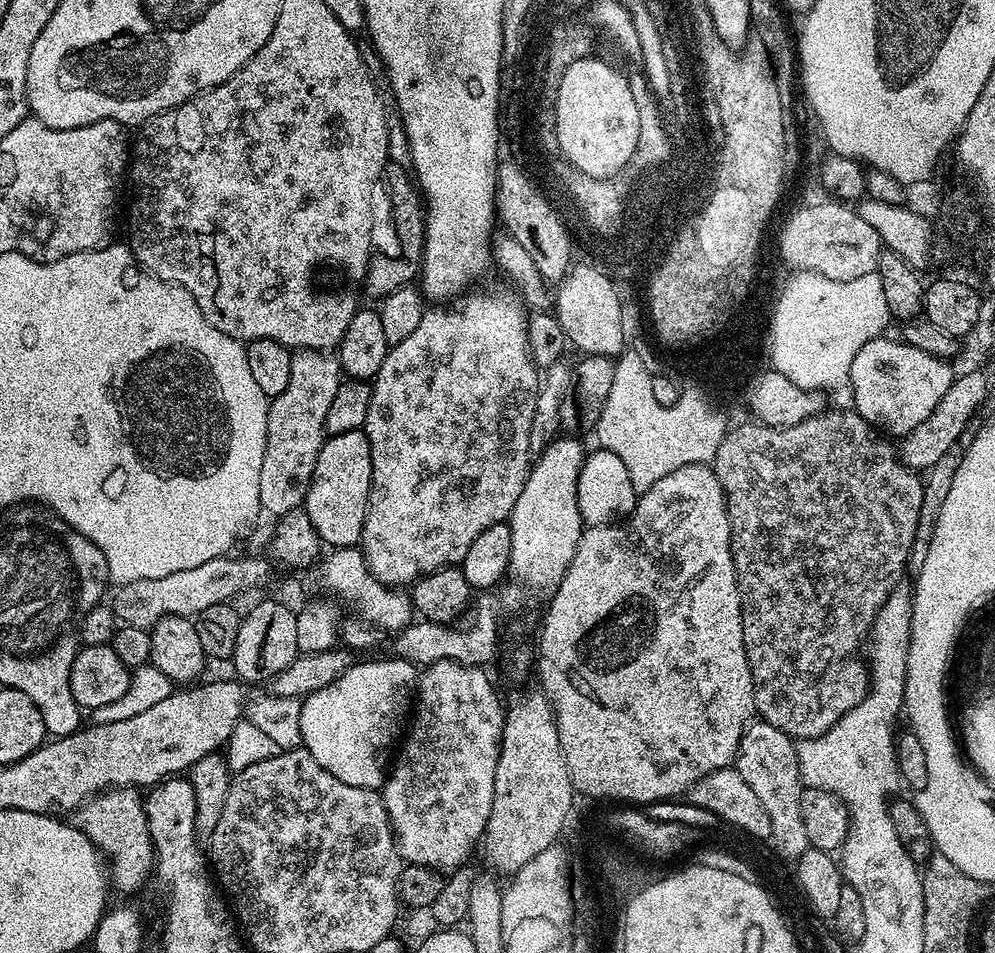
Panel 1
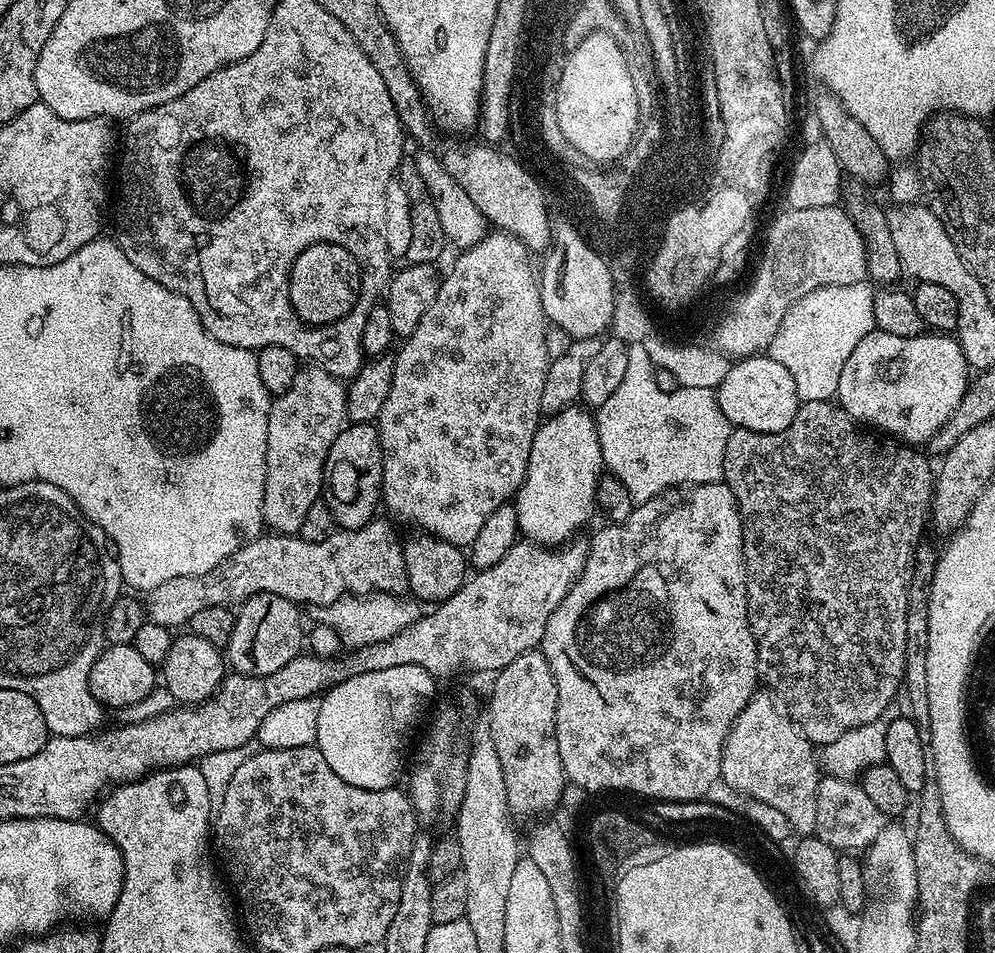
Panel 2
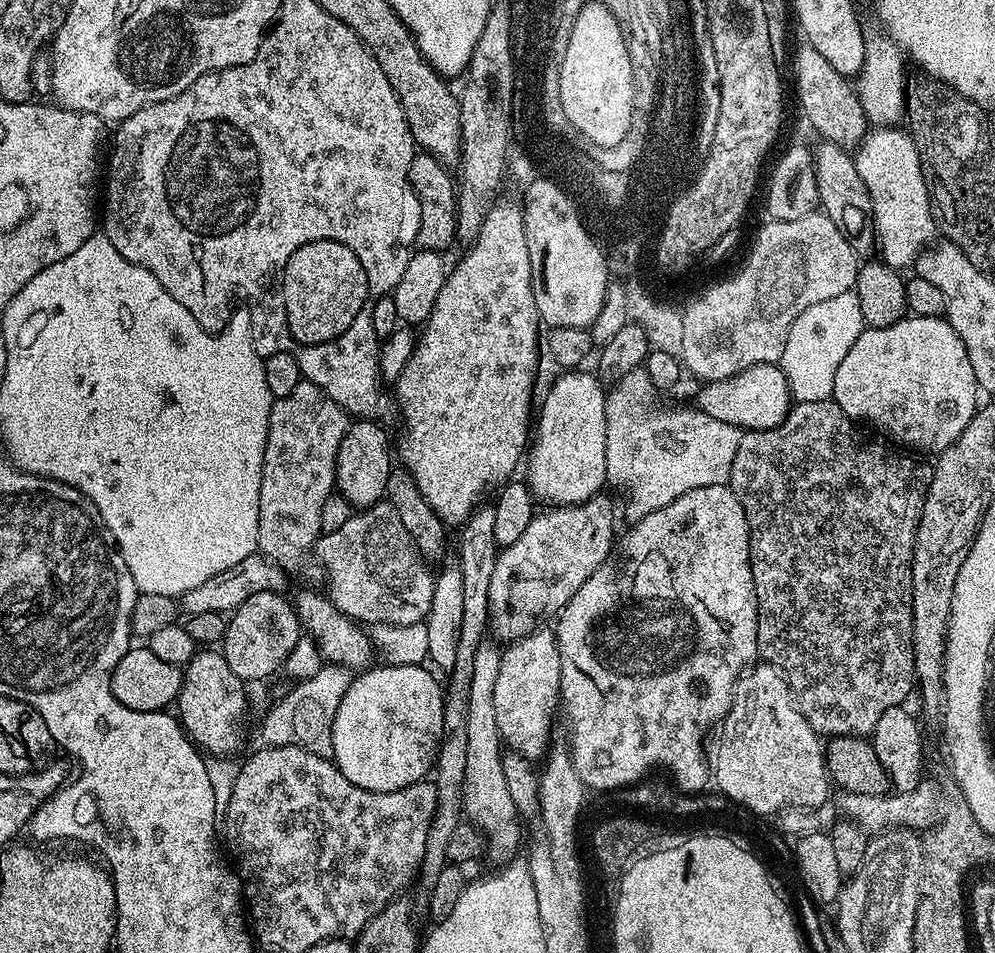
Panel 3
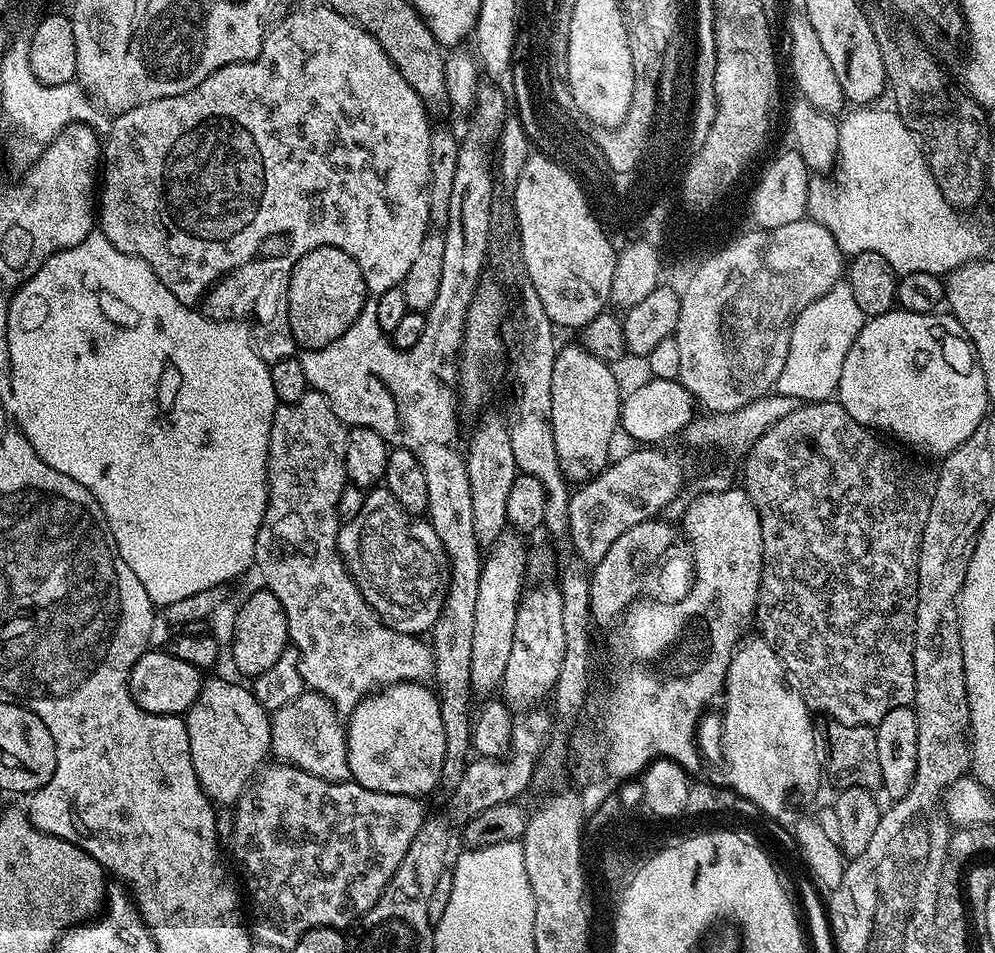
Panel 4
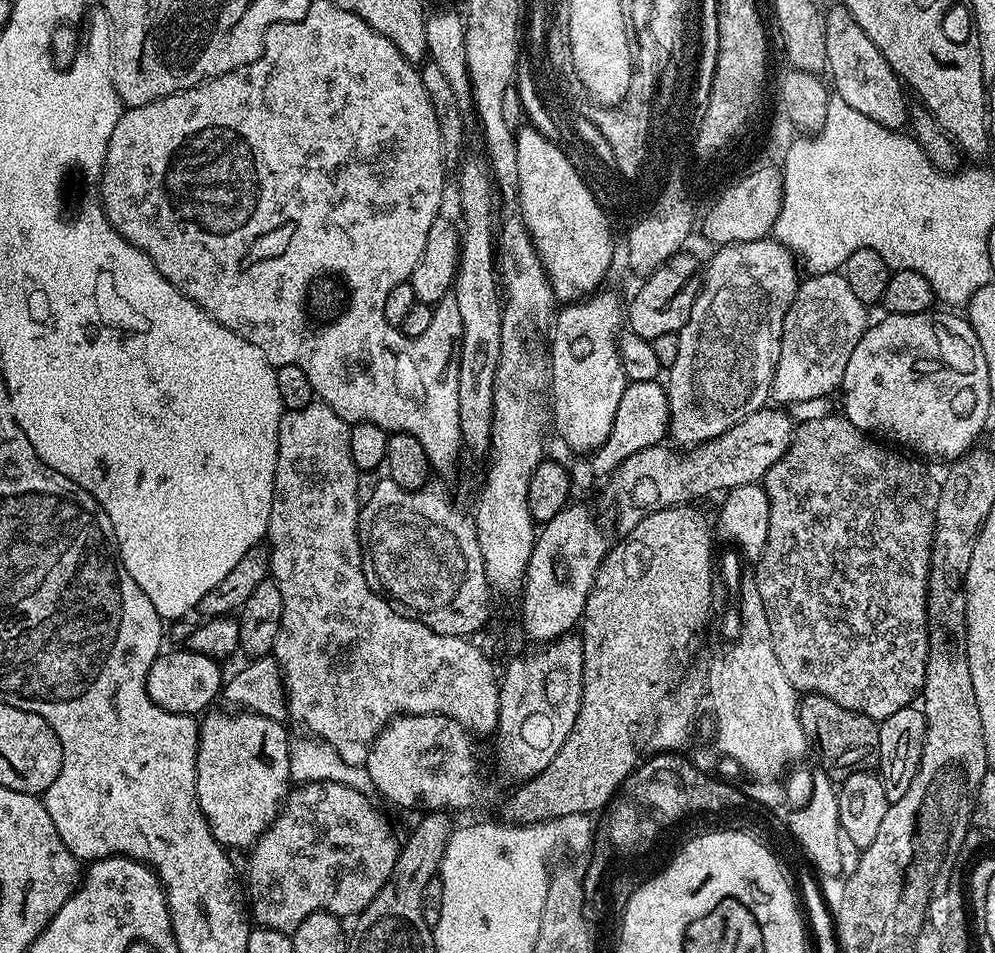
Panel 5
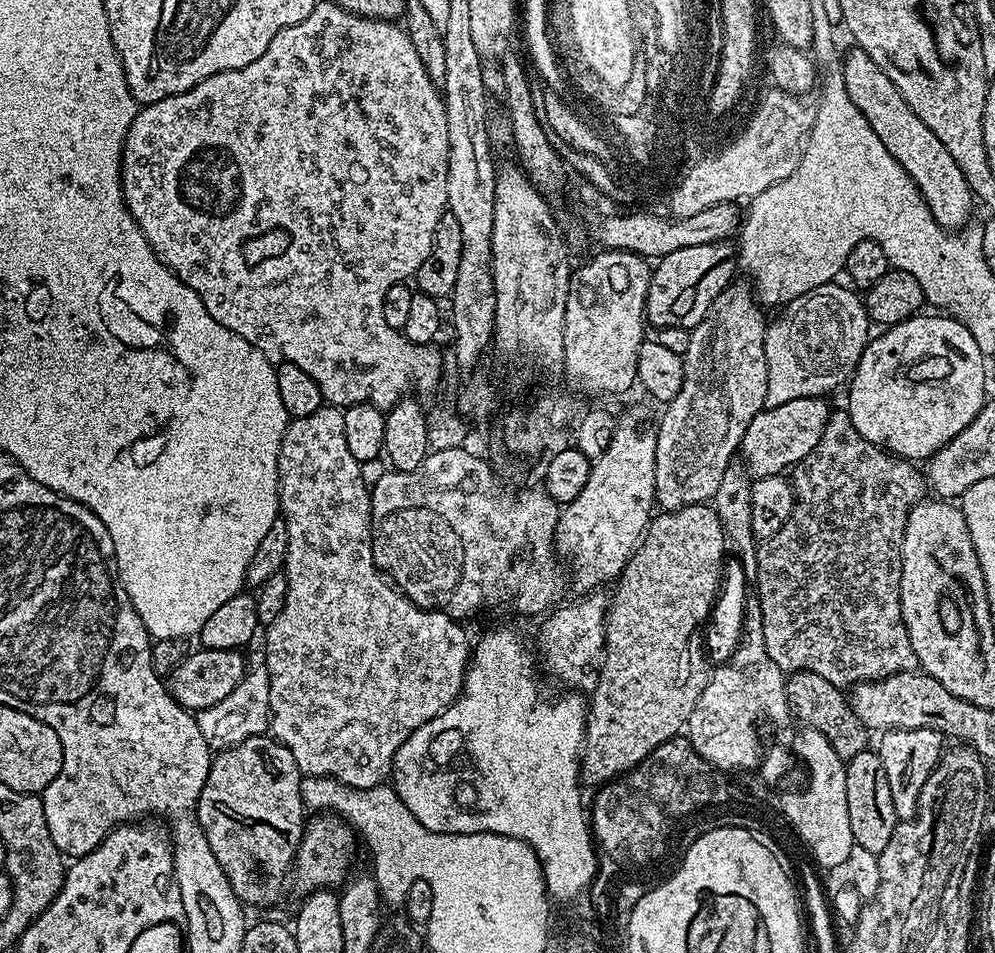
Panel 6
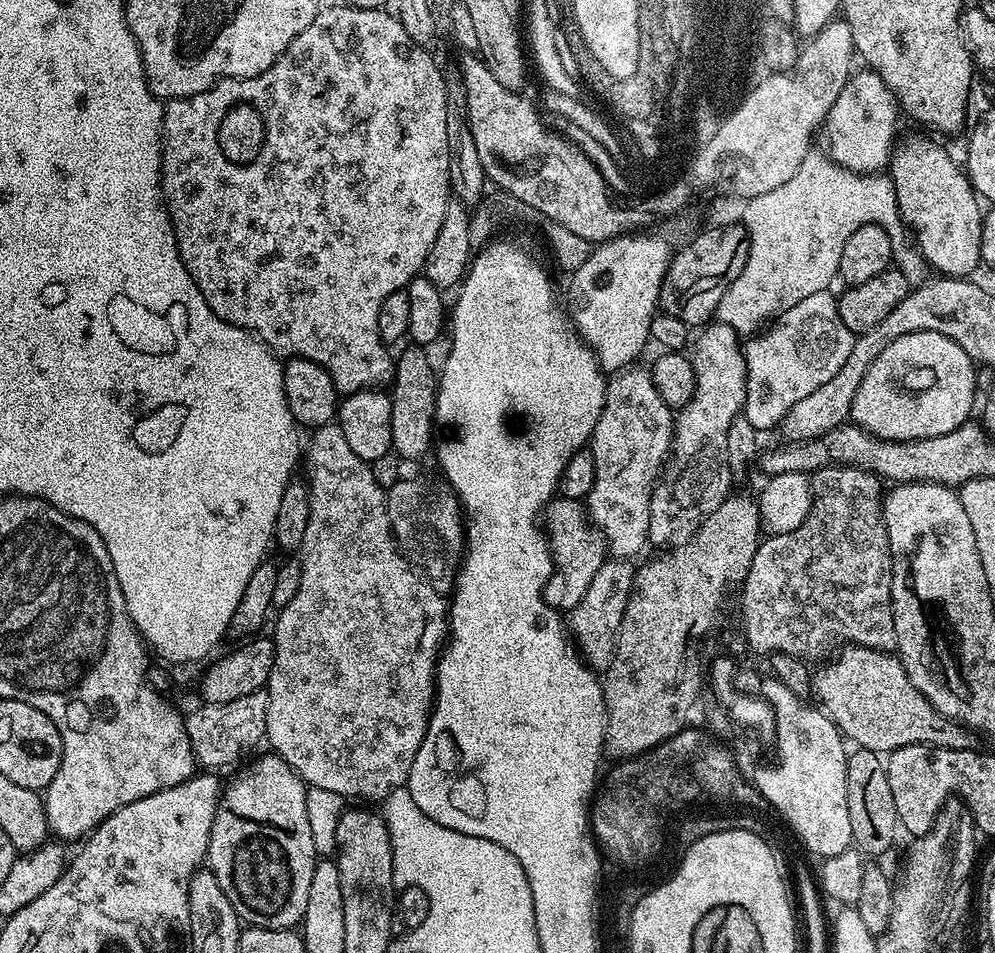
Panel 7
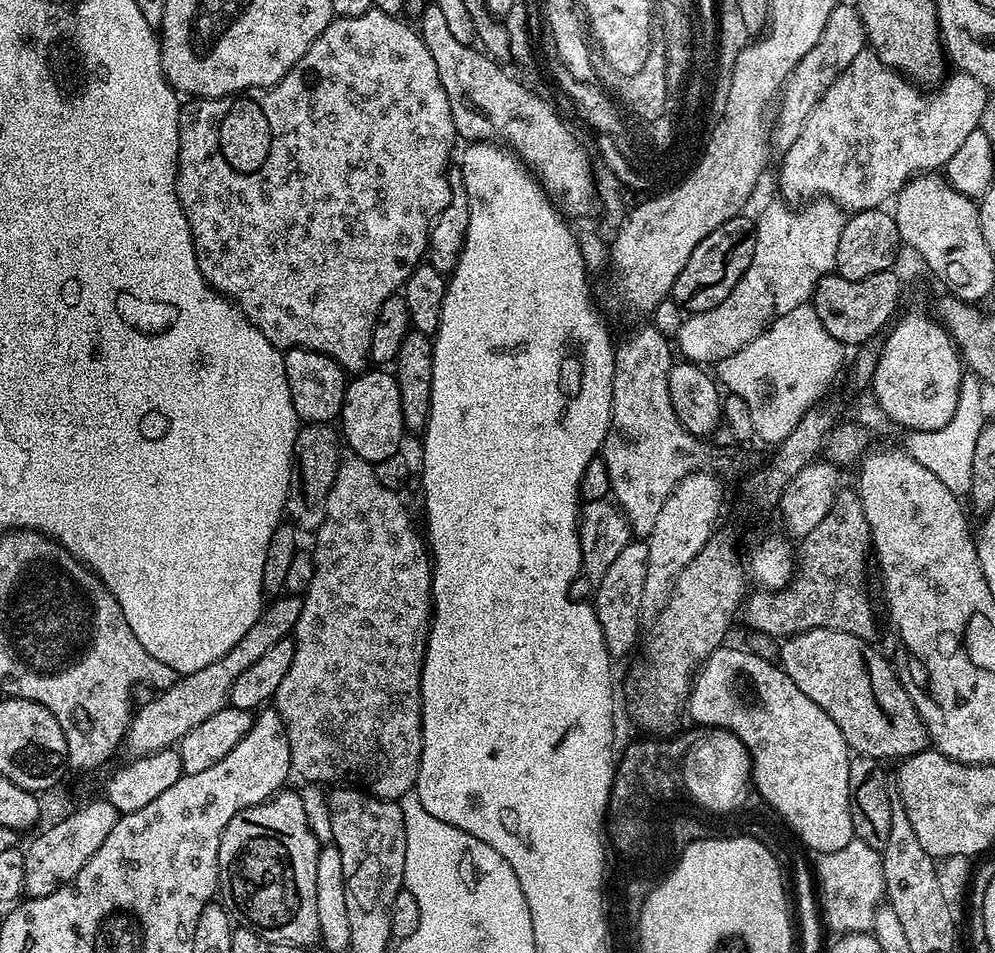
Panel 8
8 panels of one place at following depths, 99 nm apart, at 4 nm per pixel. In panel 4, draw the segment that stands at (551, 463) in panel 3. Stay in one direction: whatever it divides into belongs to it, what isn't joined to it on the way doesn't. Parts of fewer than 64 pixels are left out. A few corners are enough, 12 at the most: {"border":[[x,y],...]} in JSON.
{"border":[[561,347],[550,414],[572,482],[610,463],[622,391],[605,361]]}

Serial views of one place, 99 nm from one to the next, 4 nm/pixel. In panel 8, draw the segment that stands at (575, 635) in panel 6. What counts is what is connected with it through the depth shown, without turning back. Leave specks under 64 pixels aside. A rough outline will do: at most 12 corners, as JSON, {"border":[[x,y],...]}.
{"border":[[633,539],[597,581],[594,607],[620,660],[640,640],[648,545]]}

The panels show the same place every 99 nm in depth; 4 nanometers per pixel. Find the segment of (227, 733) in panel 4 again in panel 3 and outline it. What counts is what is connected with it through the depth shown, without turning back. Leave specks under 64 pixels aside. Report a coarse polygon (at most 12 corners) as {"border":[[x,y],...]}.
{"border":[[197,651],[176,696],[201,753],[243,746],[245,681],[223,651]]}

